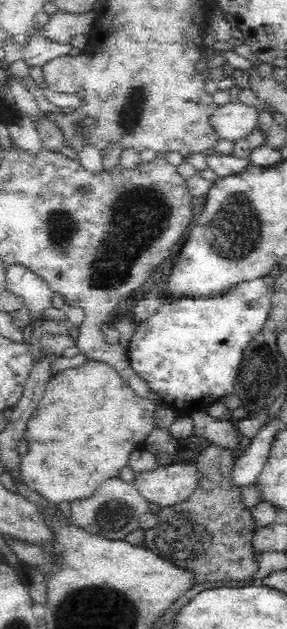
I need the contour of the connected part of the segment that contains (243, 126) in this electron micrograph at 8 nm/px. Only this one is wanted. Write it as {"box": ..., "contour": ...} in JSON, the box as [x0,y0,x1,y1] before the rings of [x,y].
{"box":[210,101,260,141],"contour":[[[235,101],[218,106],[210,117],[213,129],[221,139],[237,141],[259,125],[260,112],[251,104]]]}

